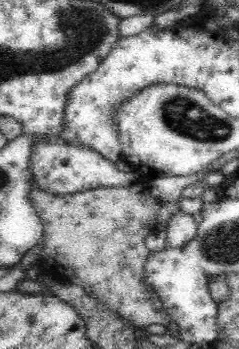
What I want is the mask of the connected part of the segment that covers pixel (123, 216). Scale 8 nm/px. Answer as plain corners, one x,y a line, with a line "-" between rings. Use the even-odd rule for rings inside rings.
30,175
28,198
44,226
42,237
36,245
40,246
40,258
36,264
45,274
52,275
62,282
72,282
80,286
90,297
106,304
126,324
142,327
160,323
168,327
172,318
169,317
168,311
154,307
144,282
145,263
151,253
144,240
156,231
156,216
162,205
159,199
150,193
145,182
134,181
129,186
96,187
78,193
49,193
41,189

